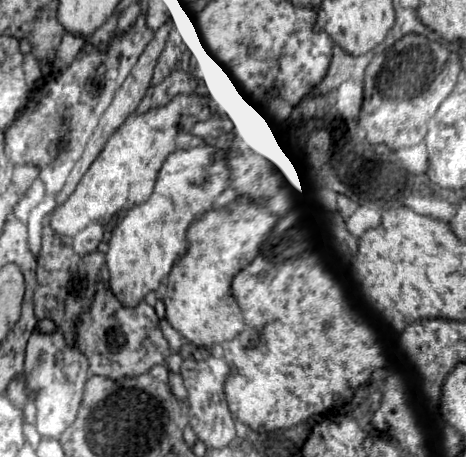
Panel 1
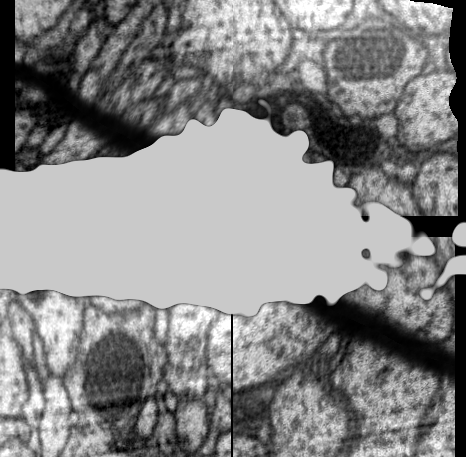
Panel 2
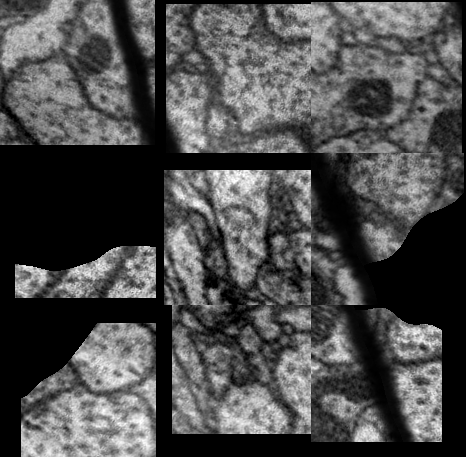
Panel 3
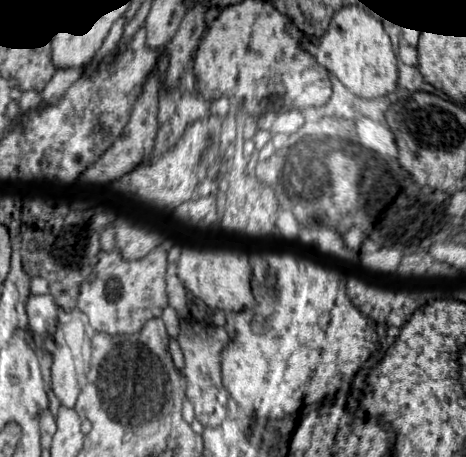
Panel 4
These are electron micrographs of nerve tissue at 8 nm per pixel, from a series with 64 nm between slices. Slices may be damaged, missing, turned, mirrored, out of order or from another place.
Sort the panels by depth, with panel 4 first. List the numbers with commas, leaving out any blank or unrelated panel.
4, 1, 2, 3

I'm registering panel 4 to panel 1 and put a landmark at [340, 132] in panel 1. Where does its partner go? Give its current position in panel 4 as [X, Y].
[372, 163]

